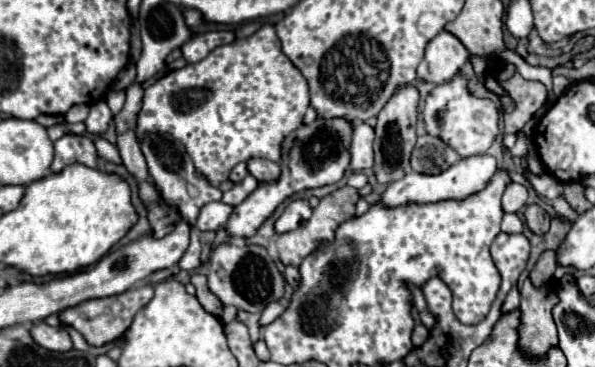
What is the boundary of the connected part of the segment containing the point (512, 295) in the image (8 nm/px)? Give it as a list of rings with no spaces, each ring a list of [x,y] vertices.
[[[513,287],[513,289],[509,291],[503,307],[501,307],[501,315],[507,315],[507,313],[515,311],[517,307],[519,307],[519,291],[517,291],[517,287]]]

